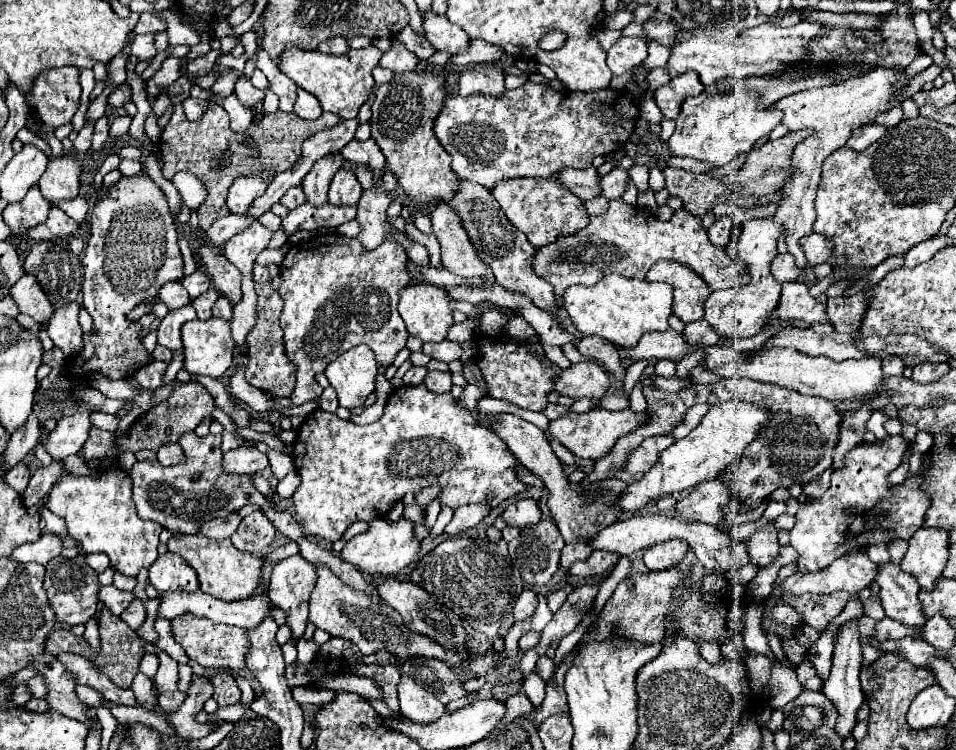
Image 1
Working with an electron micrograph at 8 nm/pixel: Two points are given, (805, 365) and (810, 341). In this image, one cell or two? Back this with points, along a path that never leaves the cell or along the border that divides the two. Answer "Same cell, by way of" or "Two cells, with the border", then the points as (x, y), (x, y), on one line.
Two cells, with the border (758, 351), (766, 348), (793, 347), (809, 356), (826, 356), (837, 362), (850, 359), (860, 360), (861, 358), (868, 357)

